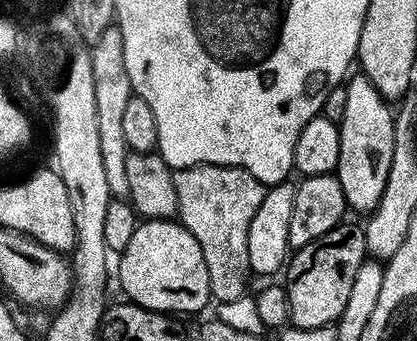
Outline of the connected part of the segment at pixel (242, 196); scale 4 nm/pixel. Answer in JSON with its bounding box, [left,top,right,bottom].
[173,164,265,306]

